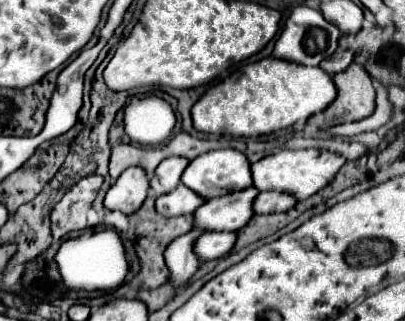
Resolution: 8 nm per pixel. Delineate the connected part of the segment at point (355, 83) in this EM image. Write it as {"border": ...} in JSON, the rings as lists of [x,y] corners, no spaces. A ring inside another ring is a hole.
{"border":[[[352,62],[344,72],[338,72],[334,76],[334,84],[338,90],[334,102],[326,110],[314,114],[308,124],[316,128],[330,128],[342,122],[362,120],[374,112],[376,92],[370,74],[360,64]]]}

